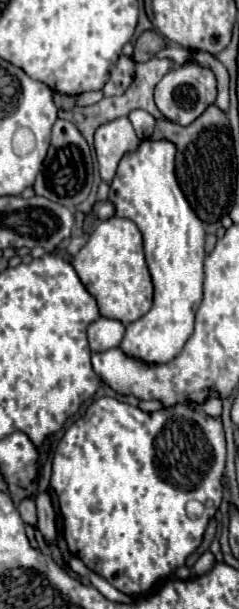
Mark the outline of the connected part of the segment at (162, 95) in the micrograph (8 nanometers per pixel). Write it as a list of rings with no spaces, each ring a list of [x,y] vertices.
[[[189,62],[185,66],[179,66],[165,74],[165,78],[155,86],[155,104],[161,110],[161,114],[179,124],[179,126],[189,126],[195,118],[199,118],[211,104],[217,100],[217,80],[211,70],[199,68],[197,64]]]

